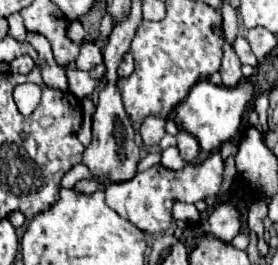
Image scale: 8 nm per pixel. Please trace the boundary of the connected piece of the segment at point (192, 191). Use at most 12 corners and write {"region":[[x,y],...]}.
{"region":[[219,152],[199,166],[155,164],[105,188],[107,206],[147,234],[173,224],[175,202],[217,194]]}

